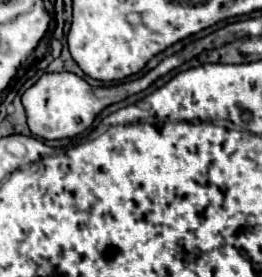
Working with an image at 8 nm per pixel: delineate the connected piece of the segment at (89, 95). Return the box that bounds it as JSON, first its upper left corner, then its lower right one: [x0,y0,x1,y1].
[23,54,183,140]

